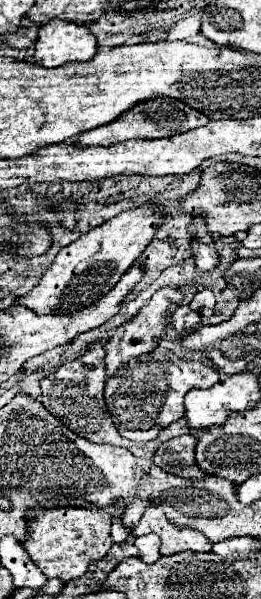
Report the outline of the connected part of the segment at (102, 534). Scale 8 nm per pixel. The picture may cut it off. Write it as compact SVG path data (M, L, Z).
M52 508L28 518L28 536L22 548L30 554L32 562L44 572L46 578L58 578L62 582L84 576L90 562L100 560L112 548L110 536L112 516L104 508Z

